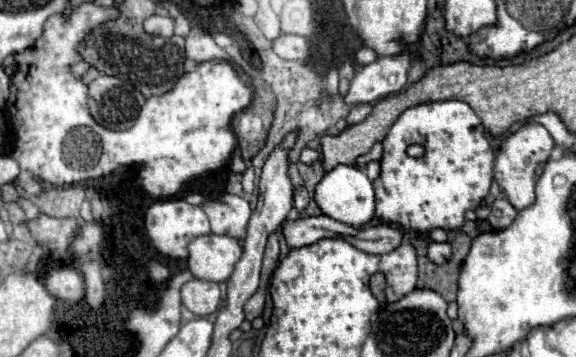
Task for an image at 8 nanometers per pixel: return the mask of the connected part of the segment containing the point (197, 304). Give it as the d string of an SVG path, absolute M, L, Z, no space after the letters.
M194 278L182 286L182 304L196 316L210 316L218 310L222 300L220 286L216 282L206 282Z

